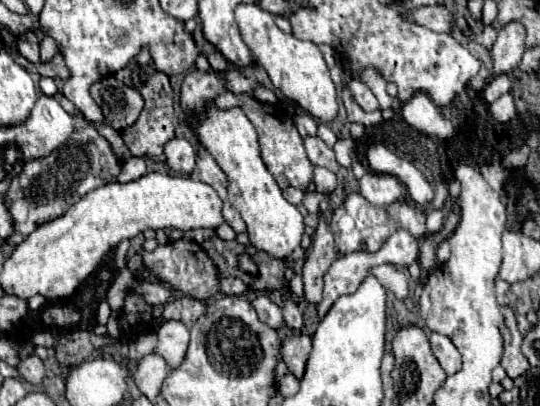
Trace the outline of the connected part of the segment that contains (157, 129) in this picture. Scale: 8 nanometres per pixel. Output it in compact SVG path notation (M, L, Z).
M144 48L136 58L130 60L130 64L126 68L122 68L116 74L116 80L124 82L126 86L132 86L144 98L144 110L140 112L138 120L132 126L128 126L128 128L122 130L122 138L124 138L126 146L130 148L130 152L134 156L148 158L148 160L154 160L154 162L164 162L162 148L164 148L164 144L168 140L174 138L174 124L172 124L172 86L168 82L168 76L160 74L154 68L150 52Z

